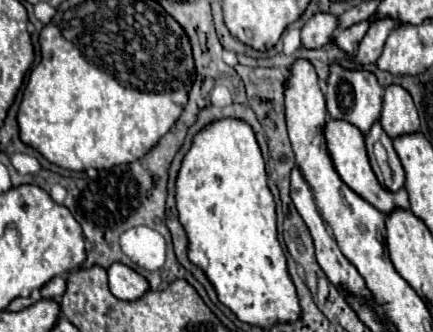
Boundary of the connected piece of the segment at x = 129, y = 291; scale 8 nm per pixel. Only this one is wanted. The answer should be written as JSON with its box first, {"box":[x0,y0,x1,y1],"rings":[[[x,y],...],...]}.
{"box":[108,262,148,300],"rings":[[[114,262],[108,268],[108,286],[110,292],[120,300],[136,300],[148,290],[146,278],[120,262]]]}

